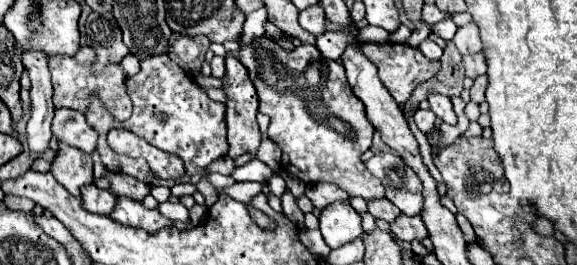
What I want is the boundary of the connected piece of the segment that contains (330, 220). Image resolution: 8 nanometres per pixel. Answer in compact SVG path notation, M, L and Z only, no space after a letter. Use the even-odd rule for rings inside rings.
M349 202L329 204L321 216L321 234L329 248L339 248L363 234L361 214Z

